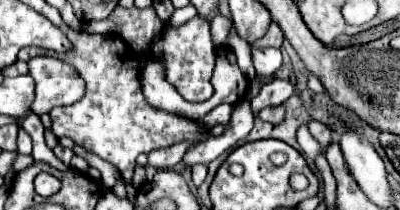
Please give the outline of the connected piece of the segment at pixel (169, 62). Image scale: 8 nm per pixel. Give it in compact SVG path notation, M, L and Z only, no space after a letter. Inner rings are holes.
M193 17L179 27L165 25L163 31L157 33L149 43L149 55L153 61L163 65L165 79L181 93L181 97L193 103L201 103L211 97L209 79L215 65L215 45L211 39L209 21L203 17Z

